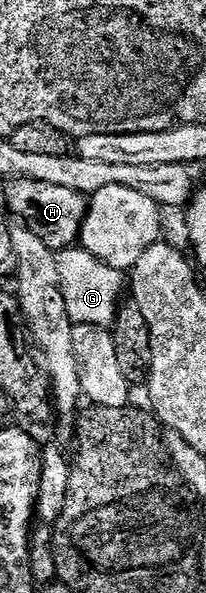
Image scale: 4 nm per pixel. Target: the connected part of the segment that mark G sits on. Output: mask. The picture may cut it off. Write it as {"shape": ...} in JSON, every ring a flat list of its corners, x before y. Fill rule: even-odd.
{"shape":[[77,245,56,252,56,257,63,301,67,301,67,313,72,317,74,324,86,323,96,327,112,328,117,320,117,308,123,299,121,290,124,287,126,290,127,287,126,276]]}

